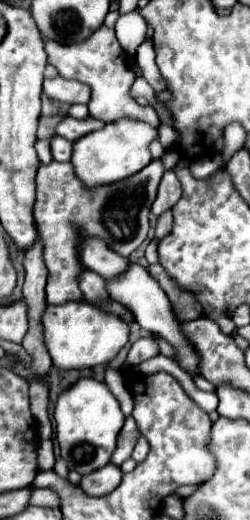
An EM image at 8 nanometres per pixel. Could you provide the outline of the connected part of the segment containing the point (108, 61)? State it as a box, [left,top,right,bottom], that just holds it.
[44,26,160,126]

